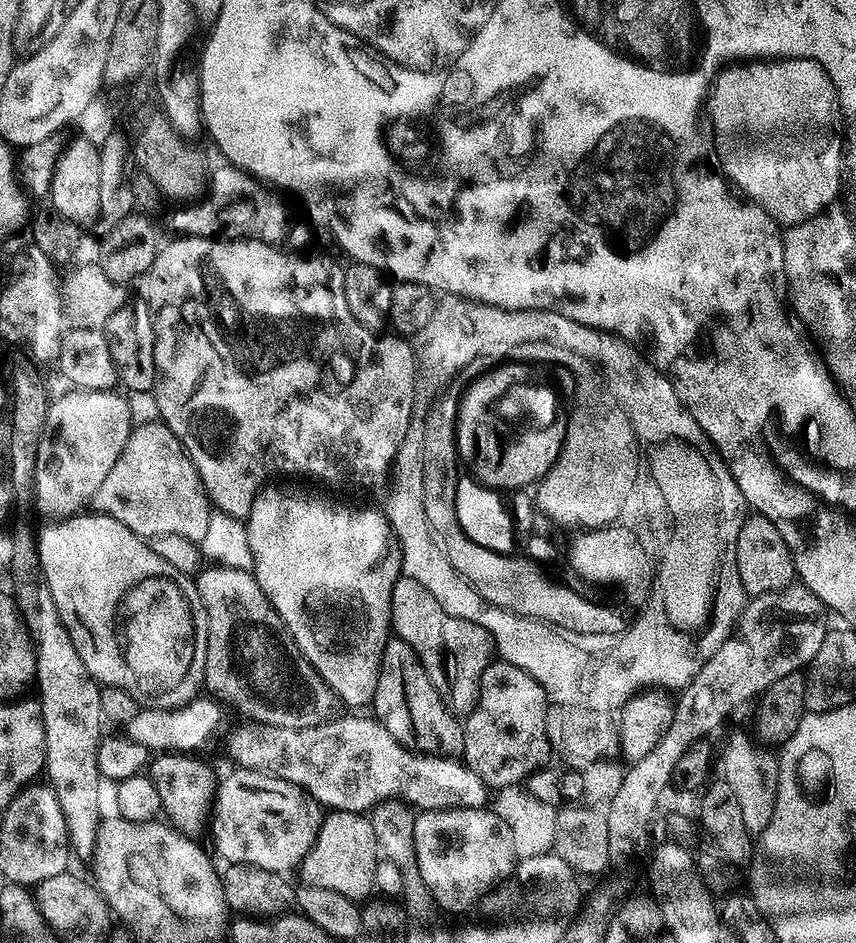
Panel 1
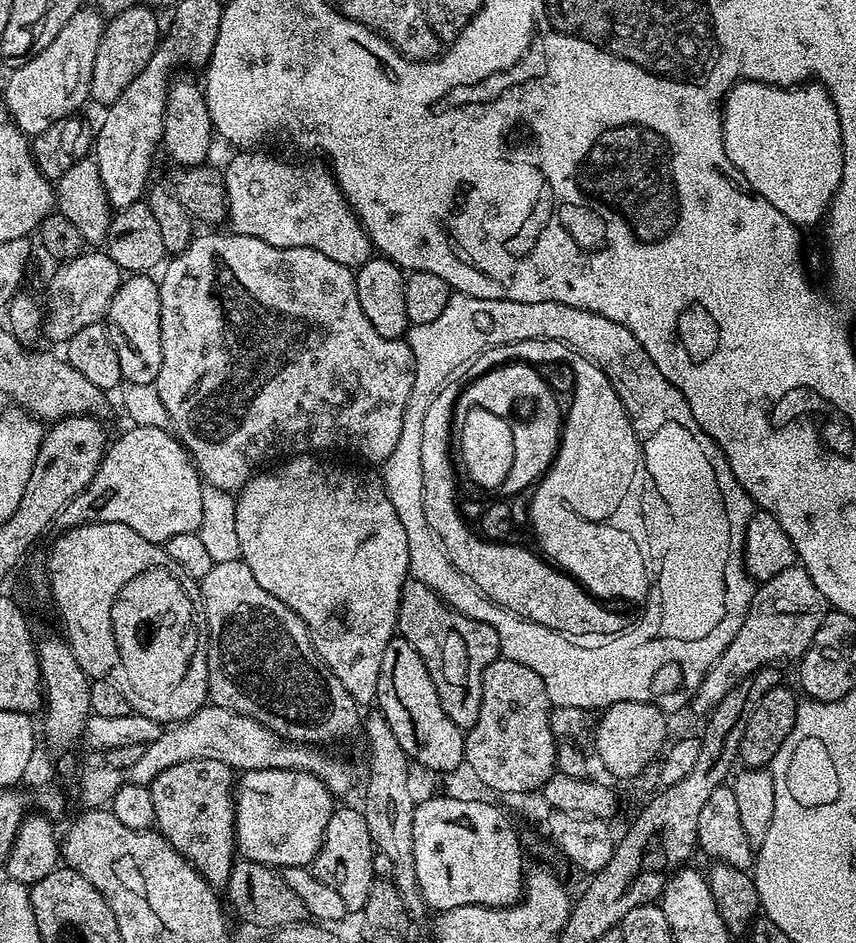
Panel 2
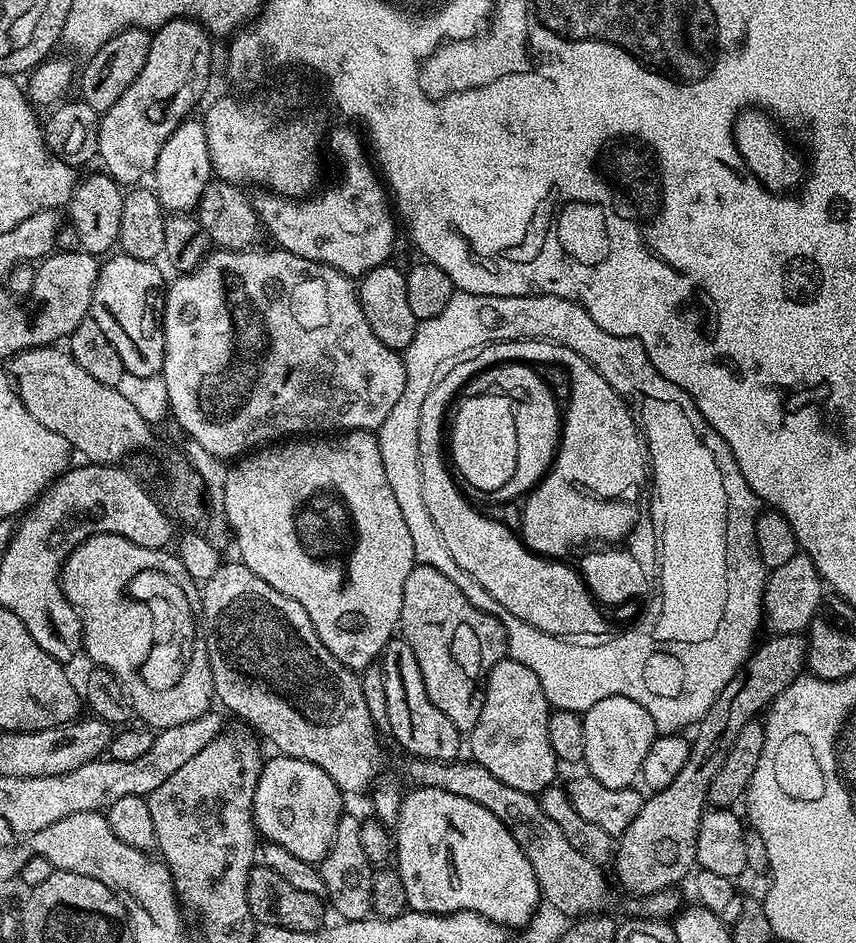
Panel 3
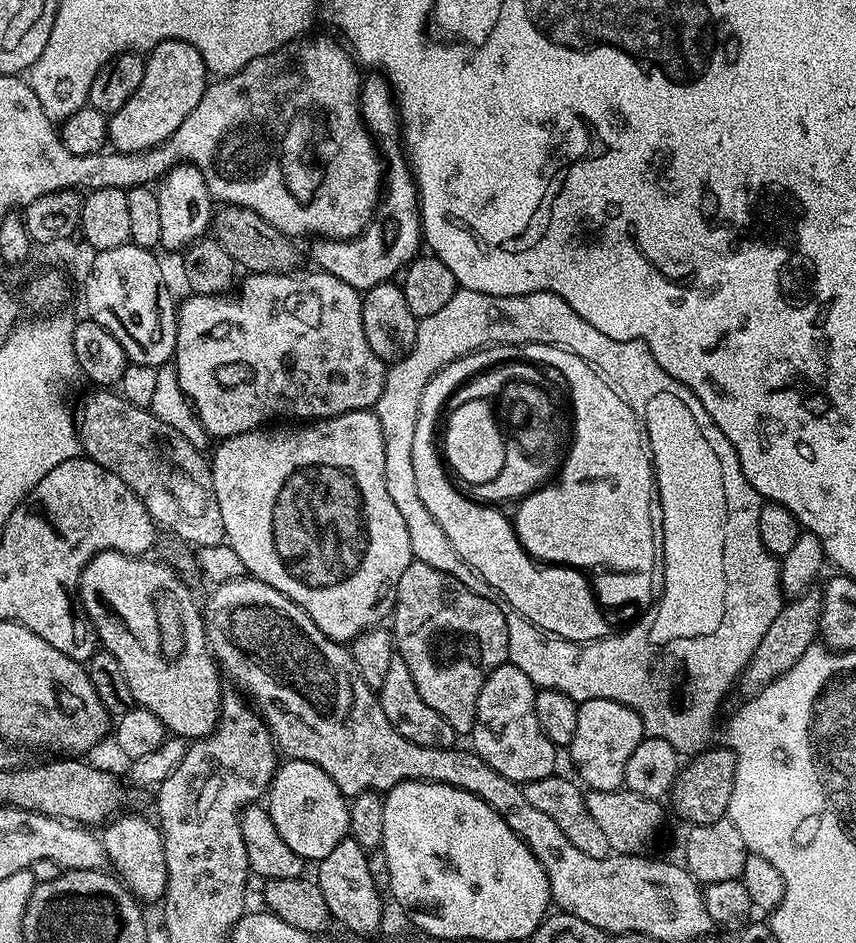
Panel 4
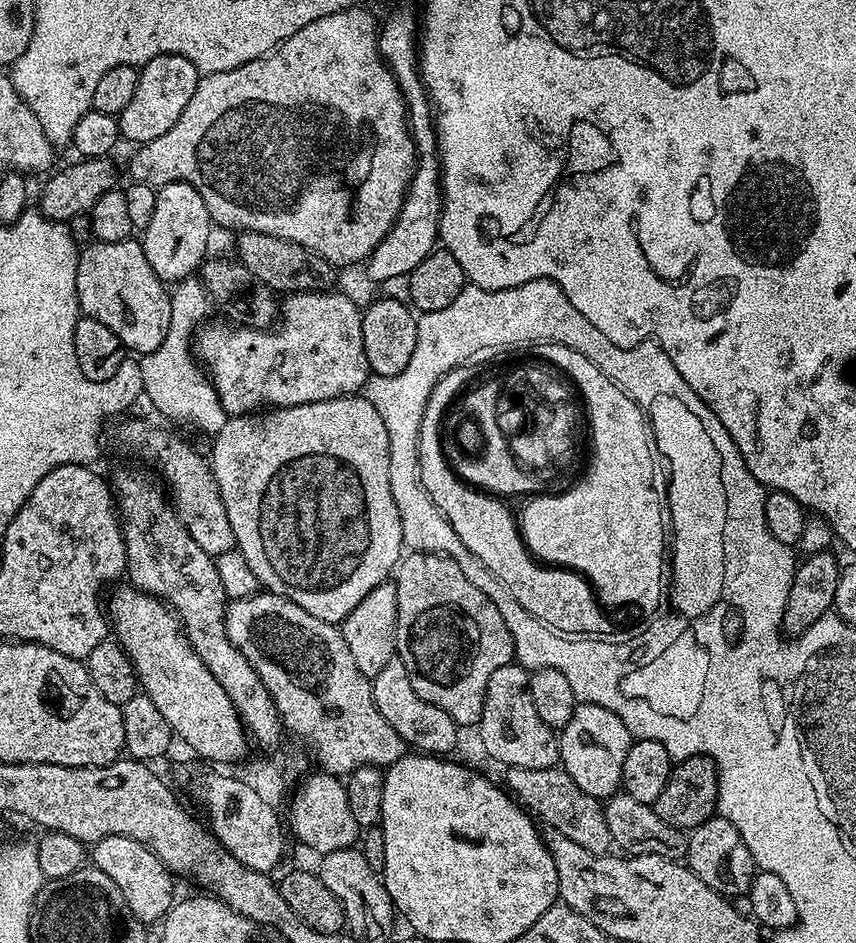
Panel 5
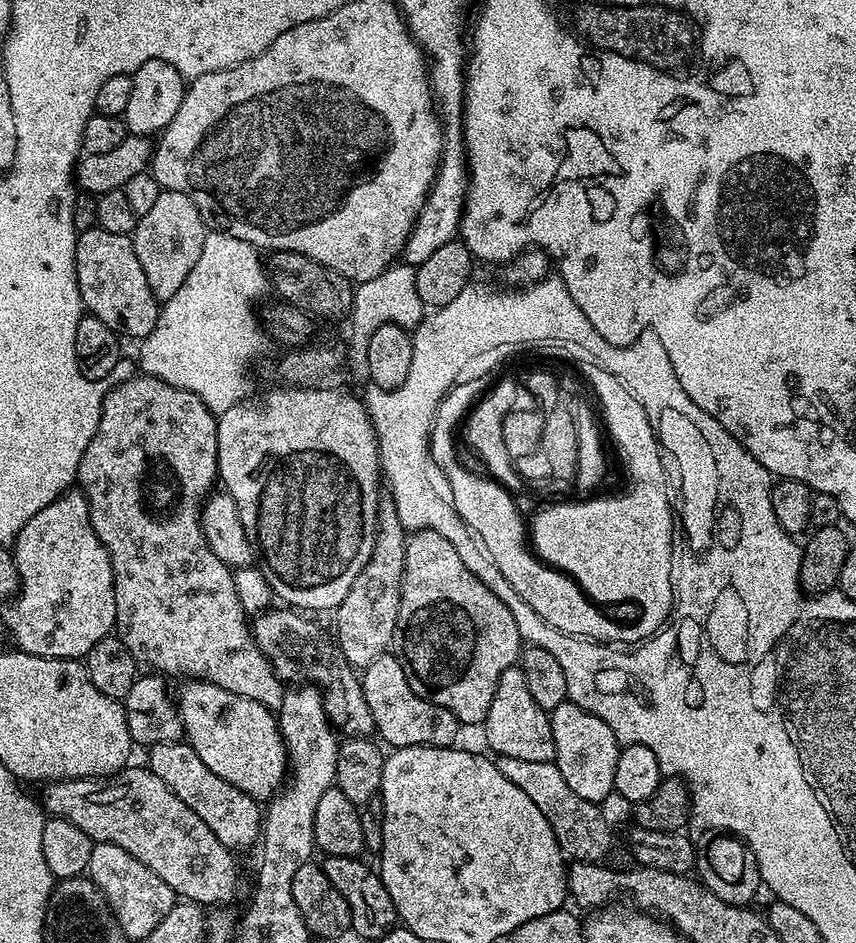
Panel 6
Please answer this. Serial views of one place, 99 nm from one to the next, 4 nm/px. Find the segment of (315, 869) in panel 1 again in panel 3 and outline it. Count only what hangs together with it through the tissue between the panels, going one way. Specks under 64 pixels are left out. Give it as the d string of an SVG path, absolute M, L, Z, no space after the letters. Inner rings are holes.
M345 814L341 816L338 822L338 830L334 830L334 842L326 854L326 858L321 860L318 867L322 874L322 882L326 886L326 900L337 912L341 921L346 920L366 920L373 915L372 910L372 863L366 858L366 853L362 851L362 826L360 825L361 817Z

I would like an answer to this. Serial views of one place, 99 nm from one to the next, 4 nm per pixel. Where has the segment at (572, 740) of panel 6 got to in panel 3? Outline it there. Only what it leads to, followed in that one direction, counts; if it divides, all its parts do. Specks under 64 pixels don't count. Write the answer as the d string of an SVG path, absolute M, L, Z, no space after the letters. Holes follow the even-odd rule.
M611 696L602 698L602 702L594 702L590 710L582 713L582 735L584 735L586 754L582 764L587 775L594 777L602 786L610 786L610 790L630 788L637 783L642 761L646 753L656 741L658 729L654 718L634 698Z

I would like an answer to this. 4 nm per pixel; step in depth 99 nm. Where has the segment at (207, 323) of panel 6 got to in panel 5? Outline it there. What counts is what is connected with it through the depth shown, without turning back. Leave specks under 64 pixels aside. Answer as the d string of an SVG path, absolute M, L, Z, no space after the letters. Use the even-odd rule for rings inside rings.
M189 278L179 281L171 289L170 295L170 330L166 332L166 338L162 346L158 346L158 350L145 352L139 357L140 384L144 387L149 402L162 415L169 416L172 420L181 420L184 424L193 424L200 432L215 434L222 430L222 426L226 426L230 417L225 412L205 369L194 355L194 337L205 323L203 320L207 318L208 308L210 309L209 294L199 279Z

